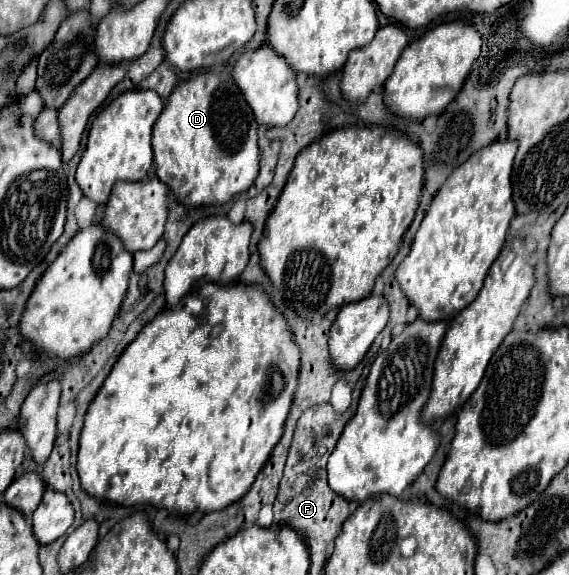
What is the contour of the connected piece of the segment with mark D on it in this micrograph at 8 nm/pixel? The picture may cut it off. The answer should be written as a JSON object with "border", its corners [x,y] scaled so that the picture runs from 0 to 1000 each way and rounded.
{"border":[[[364,122],[322,139],[297,167],[290,191],[269,223],[269,264],[276,285],[276,306],[301,330],[308,348],[322,358],[371,358],[395,355],[413,337],[431,334],[455,299],[455,254],[452,254],[452,212],[427,163],[413,150],[409,136],[395,125]]]}

